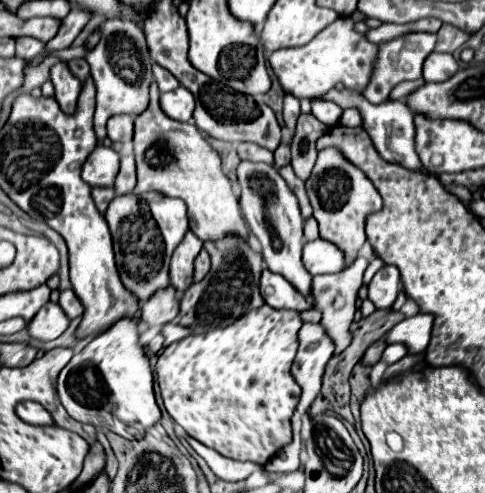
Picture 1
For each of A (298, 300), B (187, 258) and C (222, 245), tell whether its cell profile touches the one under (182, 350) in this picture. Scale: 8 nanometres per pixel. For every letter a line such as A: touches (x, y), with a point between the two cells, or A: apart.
A: touches (281, 308)
B: apart
C: touches (229, 324)

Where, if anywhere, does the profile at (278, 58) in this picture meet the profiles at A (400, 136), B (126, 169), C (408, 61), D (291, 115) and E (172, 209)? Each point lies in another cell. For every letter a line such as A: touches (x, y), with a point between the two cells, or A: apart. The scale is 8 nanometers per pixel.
A: touches (352, 89)
B: apart
C: touches (372, 68)
D: touches (293, 96)
E: apart

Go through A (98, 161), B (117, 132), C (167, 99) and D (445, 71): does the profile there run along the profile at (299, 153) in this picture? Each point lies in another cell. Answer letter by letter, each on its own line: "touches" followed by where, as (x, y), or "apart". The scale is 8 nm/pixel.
A: apart
B: apart
C: apart
D: apart

